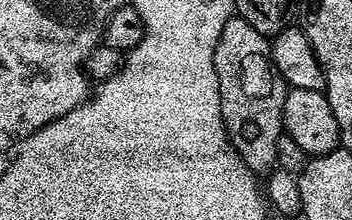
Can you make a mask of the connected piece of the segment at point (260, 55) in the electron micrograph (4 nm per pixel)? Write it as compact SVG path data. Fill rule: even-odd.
M230 17L215 47L215 75L219 75L225 129L237 154L254 175L272 173L277 164L277 141L283 135L281 116L287 89L281 83L273 85L275 70L270 38L255 31L241 17Z

